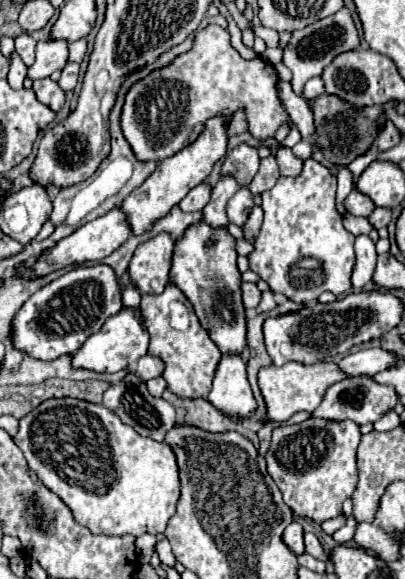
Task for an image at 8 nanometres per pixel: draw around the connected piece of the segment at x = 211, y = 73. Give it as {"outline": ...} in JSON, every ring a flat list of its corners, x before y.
{"outline":[[208,26,202,32,198,32,196,42,192,46,190,52,178,56,170,66,154,70,150,76,146,76,144,80,136,82,130,92,126,94,126,102,124,102,124,110,122,110,122,132,126,136,126,140,130,142,134,154,138,160,164,160,172,154,176,154,178,150,182,150,188,142,190,142,190,134,194,132,194,128,200,124,200,128,204,128,204,122,212,116,218,114,234,114,238,108,246,110,248,116,248,130,256,136,256,138,268,138,274,136,274,132,278,130,278,126,282,122,288,120,288,114,278,98,278,90,276,90,276,70,272,64,264,62,262,58,258,60,244,60,230,44,230,34,220,28,220,26]]}

